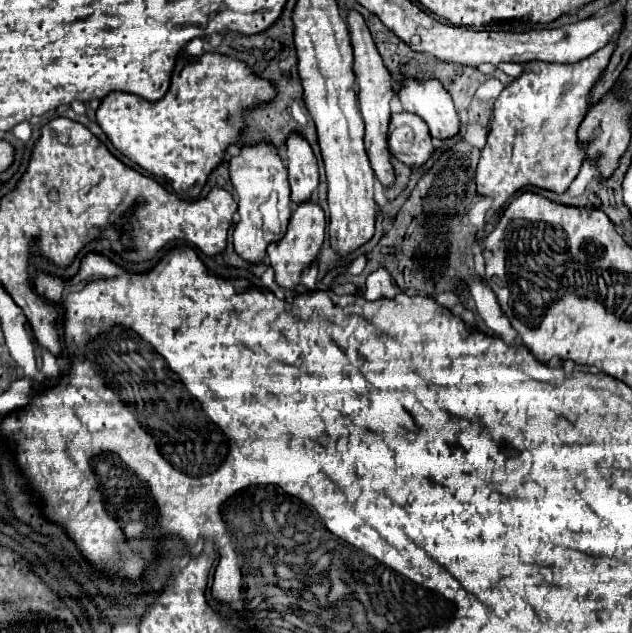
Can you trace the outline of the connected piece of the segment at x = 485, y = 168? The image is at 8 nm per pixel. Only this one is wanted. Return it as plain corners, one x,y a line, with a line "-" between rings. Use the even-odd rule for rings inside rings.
614,42
576,64
528,62
524,68
530,72
524,72
502,90
494,104
492,132
482,148
476,170
476,192
492,198
484,224
492,224
492,216
524,186
536,186
556,194
568,190
582,166
576,132
588,112
588,90
606,68
610,50
614,50

